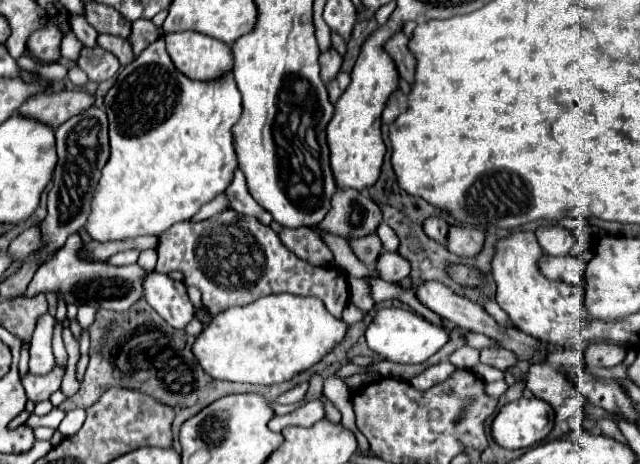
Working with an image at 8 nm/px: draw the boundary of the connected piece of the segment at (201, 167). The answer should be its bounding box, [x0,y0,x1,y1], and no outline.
[84,38,242,242]

